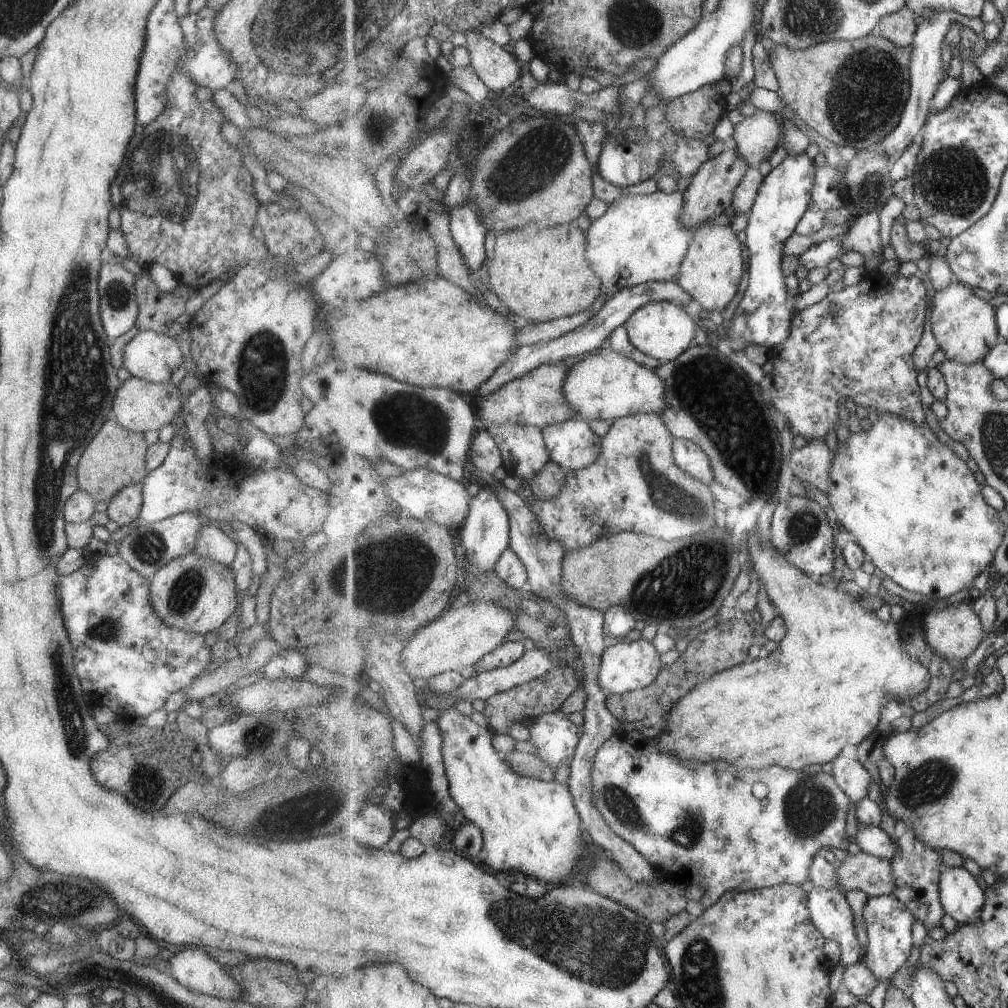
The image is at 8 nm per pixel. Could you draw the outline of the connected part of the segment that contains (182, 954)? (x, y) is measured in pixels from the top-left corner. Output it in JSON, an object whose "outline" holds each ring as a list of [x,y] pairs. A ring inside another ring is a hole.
{"outline":[[[180,948],[180,952],[174,952],[168,962],[171,978],[194,993],[218,999],[237,999],[241,996],[239,984],[200,948]]]}

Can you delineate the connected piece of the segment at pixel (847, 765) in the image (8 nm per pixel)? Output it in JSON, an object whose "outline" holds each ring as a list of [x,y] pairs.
{"outline":[[[840,756],[833,763],[833,776],[855,803],[869,797],[872,774],[860,760]]]}

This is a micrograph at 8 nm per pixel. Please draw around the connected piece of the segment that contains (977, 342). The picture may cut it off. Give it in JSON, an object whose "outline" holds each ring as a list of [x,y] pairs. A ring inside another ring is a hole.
{"outline":[[[956,282],[945,290],[938,291],[933,302],[932,322],[941,349],[949,359],[972,365],[986,359],[986,356],[999,344],[997,308],[974,290],[974,287]]]}

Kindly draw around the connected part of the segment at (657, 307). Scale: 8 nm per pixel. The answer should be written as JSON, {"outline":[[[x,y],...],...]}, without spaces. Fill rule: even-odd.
{"outline":[[[653,301],[642,306],[628,320],[631,343],[642,353],[668,363],[682,357],[695,344],[698,324],[684,305],[671,301]]]}

